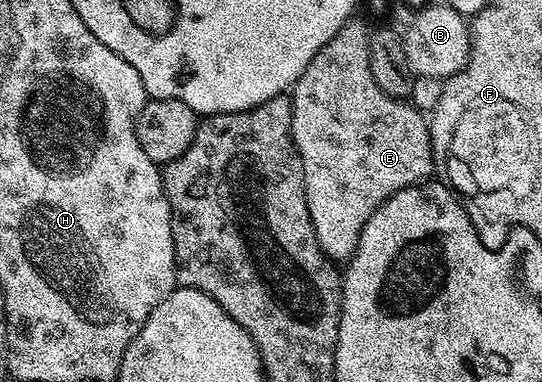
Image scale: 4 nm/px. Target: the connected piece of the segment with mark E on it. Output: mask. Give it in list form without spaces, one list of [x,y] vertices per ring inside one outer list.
[[[351,18],[334,37],[308,62],[304,74],[294,83],[290,136],[298,153],[304,174],[308,214],[324,254],[335,262],[349,261],[353,256],[362,228],[368,218],[386,199],[413,184],[420,184],[435,175],[434,151],[430,141],[427,117],[413,104],[397,96],[384,94],[376,86],[370,69],[370,32]]]

